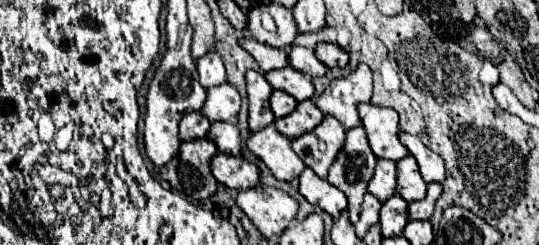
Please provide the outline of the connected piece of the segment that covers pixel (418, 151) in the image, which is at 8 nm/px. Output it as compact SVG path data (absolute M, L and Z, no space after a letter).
M402 133L400 135L400 141L408 147L408 151L416 157L418 161L418 167L420 167L420 173L424 177L426 183L432 183L432 181L444 181L444 161L440 155L436 155L432 149L428 149L420 137L414 137L414 135L408 135L408 133Z

